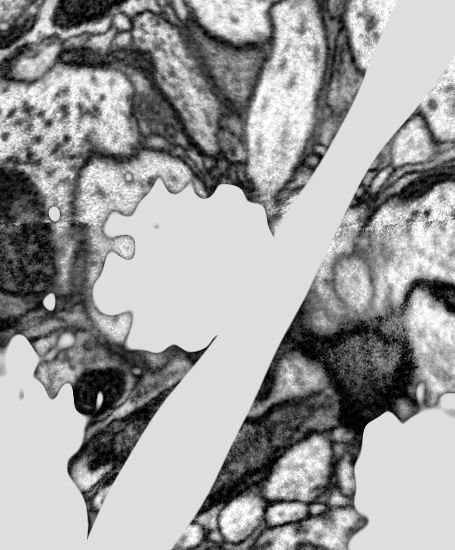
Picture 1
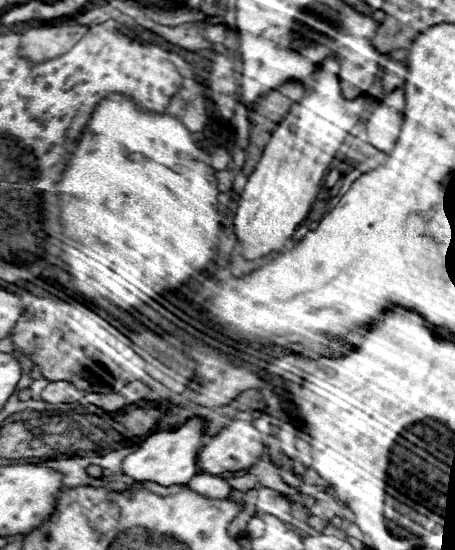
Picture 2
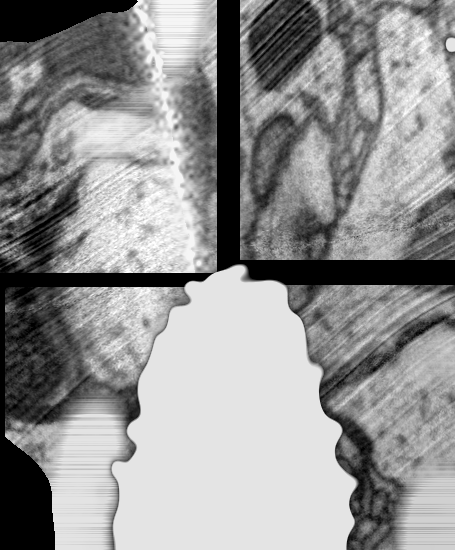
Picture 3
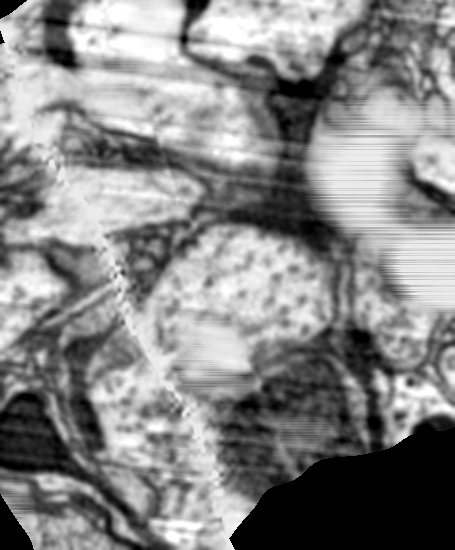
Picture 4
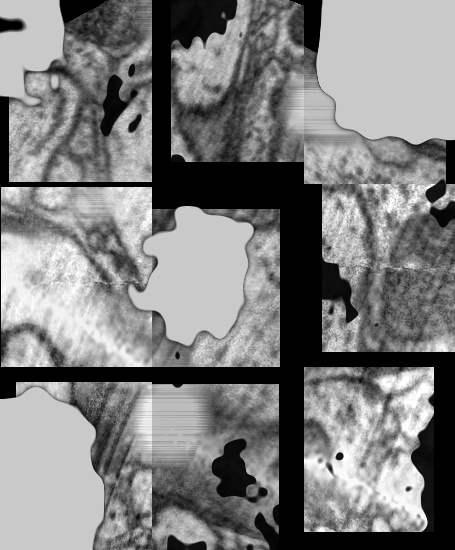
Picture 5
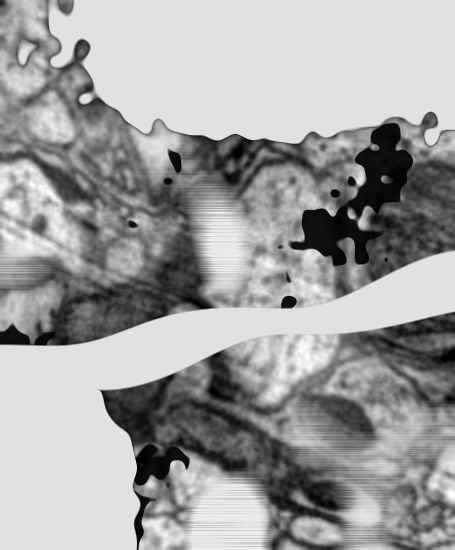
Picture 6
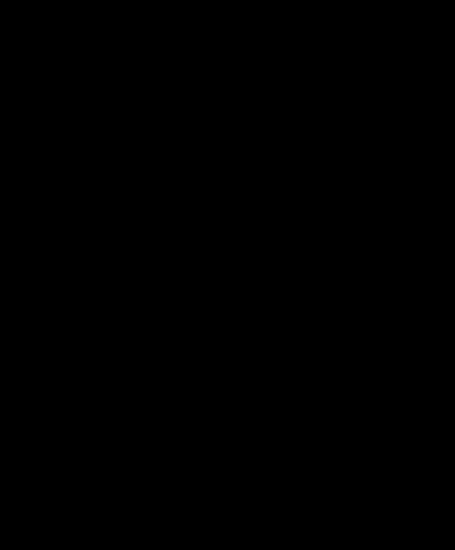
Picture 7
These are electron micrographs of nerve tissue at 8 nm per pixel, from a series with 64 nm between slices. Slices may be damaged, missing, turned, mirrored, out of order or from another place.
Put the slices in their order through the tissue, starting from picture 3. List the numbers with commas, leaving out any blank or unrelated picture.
3, 2, 4, 5, 1, 6

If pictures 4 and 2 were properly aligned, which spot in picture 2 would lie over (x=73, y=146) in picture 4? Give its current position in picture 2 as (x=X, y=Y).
(x=354, y=153)

